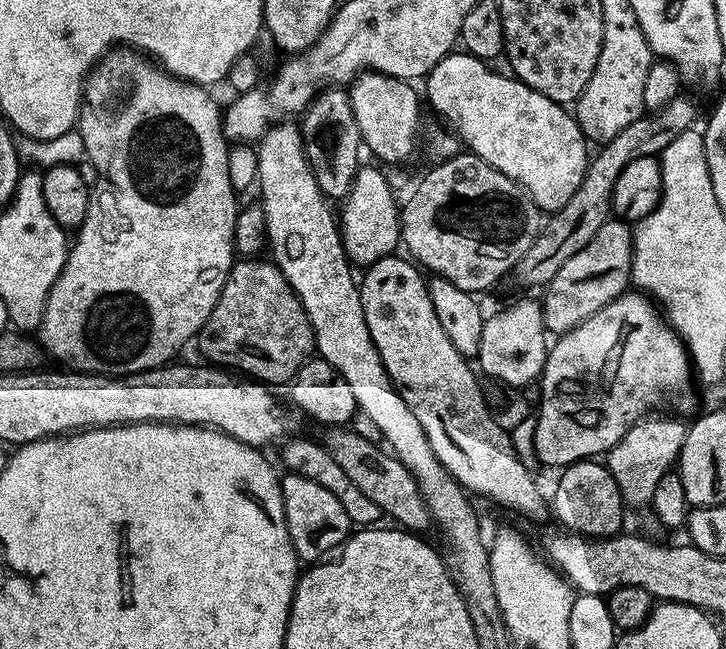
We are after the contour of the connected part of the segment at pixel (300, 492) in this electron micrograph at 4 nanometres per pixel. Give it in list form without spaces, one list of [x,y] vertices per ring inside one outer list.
[[[288,474],[281,479],[280,489],[284,499],[284,517],[288,523],[288,533],[297,557],[301,561],[320,562],[327,552],[335,553],[343,545],[353,531],[352,519],[342,510],[342,502],[326,490],[326,486],[318,486],[318,482],[310,482],[310,478]]]

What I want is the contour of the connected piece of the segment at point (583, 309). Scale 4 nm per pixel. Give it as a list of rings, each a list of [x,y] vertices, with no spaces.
[[[609,218],[586,247],[566,258],[562,266],[558,266],[543,289],[544,296],[542,295],[544,326],[549,333],[569,332],[611,300],[625,295],[630,284],[632,231],[623,219]]]

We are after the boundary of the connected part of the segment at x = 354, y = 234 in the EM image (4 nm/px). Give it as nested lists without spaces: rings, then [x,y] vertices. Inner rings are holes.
[[[357,167],[352,178],[352,187],[343,197],[340,212],[338,208],[338,227],[340,240],[344,244],[344,253],[353,265],[367,266],[378,262],[383,256],[393,255],[397,251],[400,239],[401,209],[396,208],[397,197],[389,187],[383,171],[376,168]]]

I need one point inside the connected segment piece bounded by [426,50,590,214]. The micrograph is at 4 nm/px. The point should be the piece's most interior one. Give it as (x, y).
(538, 144)

